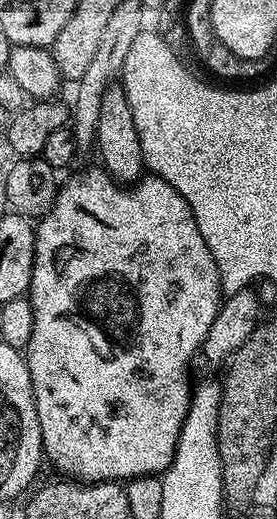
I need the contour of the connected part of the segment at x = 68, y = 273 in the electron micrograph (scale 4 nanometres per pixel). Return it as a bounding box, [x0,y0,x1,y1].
[24,165,223,483]

